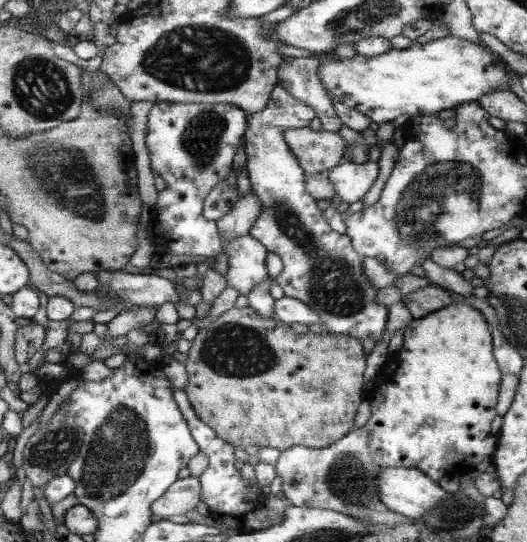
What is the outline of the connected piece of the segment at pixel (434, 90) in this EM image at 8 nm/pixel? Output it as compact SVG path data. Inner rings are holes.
M448 36L442 37L442 39L438 39L426 44L418 44L417 42L413 42L412 46L408 49L395 49L393 48L388 53L384 55L376 55L376 56L365 56L356 54L356 57L352 57L350 59L346 58L338 58L336 55L321 55L318 63L318 79L322 81L322 85L329 91L330 95L336 96L344 105L349 105L354 109L360 111L360 113L366 114L371 121L374 121L378 124L386 123L386 121L391 121L396 119L399 115L434 115L443 109L451 109L451 107L461 106L463 103L474 103L479 102L483 95L490 93L493 89L509 89L510 88L510 75L506 73L506 67L504 65L500 65L500 63L496 63L496 59L494 56L497 53L492 52L488 47L480 47L480 45L476 43L472 43L468 39L459 39L457 36Z

